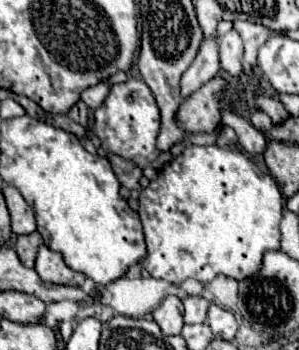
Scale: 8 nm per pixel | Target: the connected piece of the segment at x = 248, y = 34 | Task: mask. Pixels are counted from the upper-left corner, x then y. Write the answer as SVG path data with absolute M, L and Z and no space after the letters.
M234 20L234 28L240 34L240 38L244 40L244 70L252 72L252 68L256 66L258 48L268 40L270 30L262 24L242 22L242 20Z

